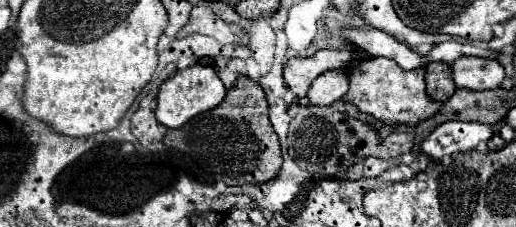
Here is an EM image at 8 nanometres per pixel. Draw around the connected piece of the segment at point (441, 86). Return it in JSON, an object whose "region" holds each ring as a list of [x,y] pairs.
{"region":[[[429,63],[425,67],[427,75],[425,75],[425,81],[427,81],[427,95],[431,95],[431,99],[435,101],[447,101],[453,93],[455,93],[455,87],[453,87],[453,79],[449,75],[449,65],[445,63]]]}

